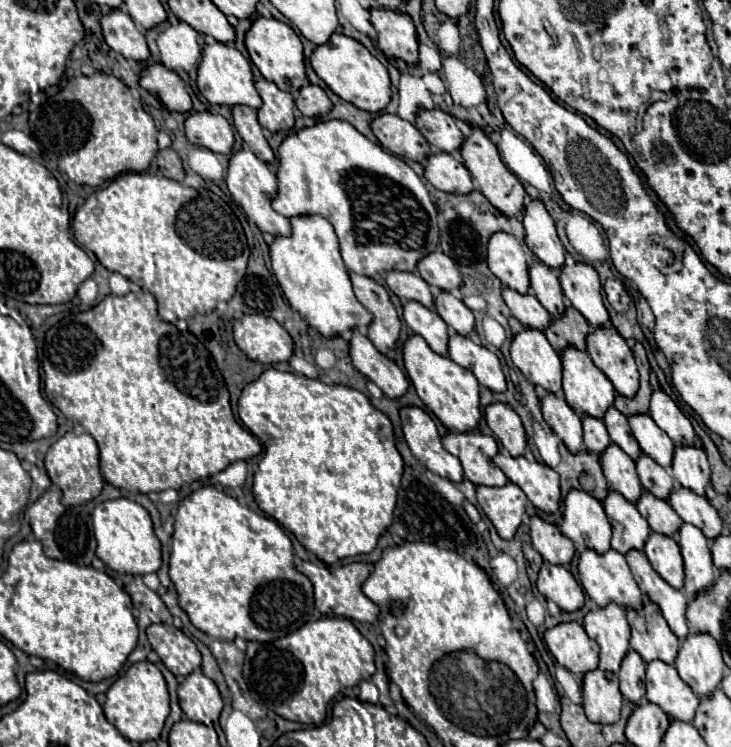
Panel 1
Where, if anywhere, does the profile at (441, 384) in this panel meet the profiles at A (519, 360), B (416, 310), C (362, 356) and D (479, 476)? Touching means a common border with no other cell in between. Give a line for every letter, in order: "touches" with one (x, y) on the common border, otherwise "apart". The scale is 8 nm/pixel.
A: apart
B: touches (429, 345)
C: touches (406, 375)
D: touches (462, 431)

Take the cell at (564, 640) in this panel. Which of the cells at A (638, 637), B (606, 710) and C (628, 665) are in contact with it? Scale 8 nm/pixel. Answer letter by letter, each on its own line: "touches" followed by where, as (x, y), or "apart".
A: apart
B: touches (589, 671)
C: apart

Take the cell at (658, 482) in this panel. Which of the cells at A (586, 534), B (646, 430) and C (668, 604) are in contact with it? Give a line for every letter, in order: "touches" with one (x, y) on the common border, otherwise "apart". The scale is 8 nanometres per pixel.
A: apart
B: touches (653, 459)
C: apart

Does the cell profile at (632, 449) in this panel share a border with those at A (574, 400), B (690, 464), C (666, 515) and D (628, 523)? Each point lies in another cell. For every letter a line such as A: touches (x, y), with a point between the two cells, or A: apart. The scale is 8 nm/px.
A: touches (605, 411)
B: apart
C: apart
D: apart

